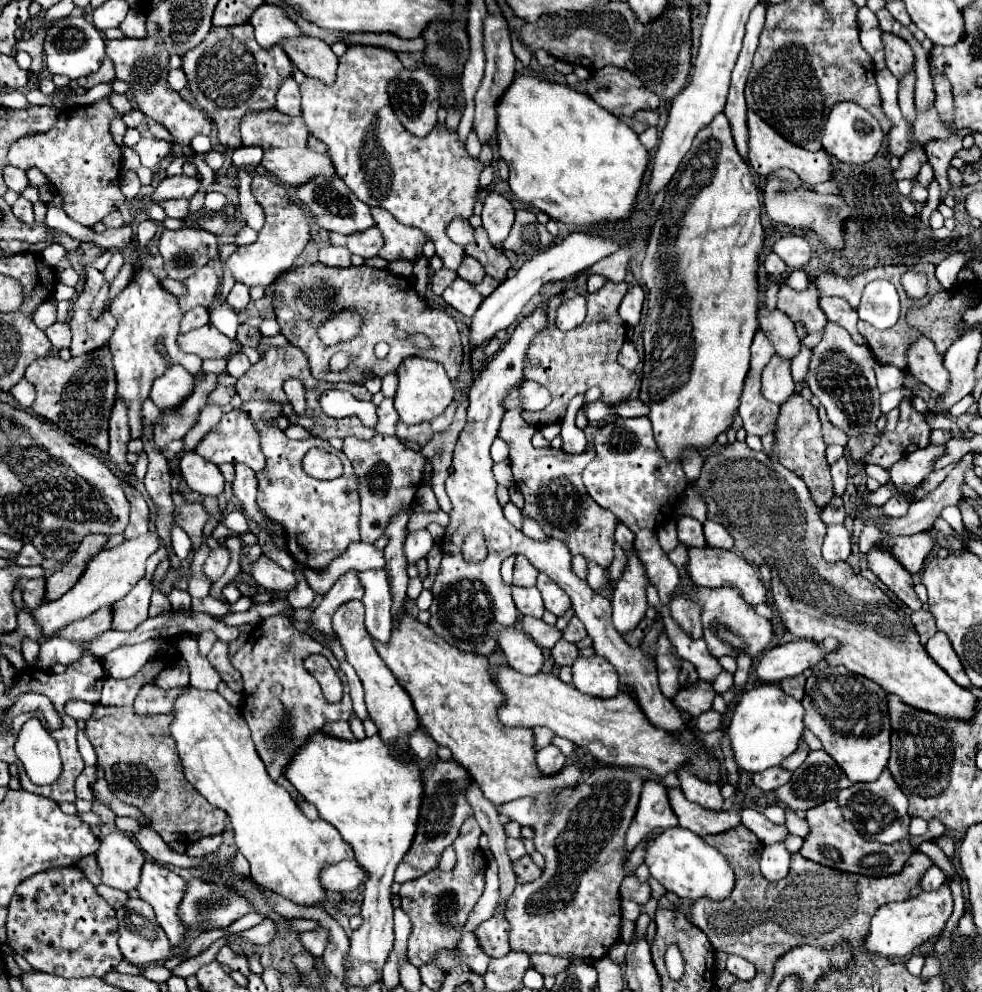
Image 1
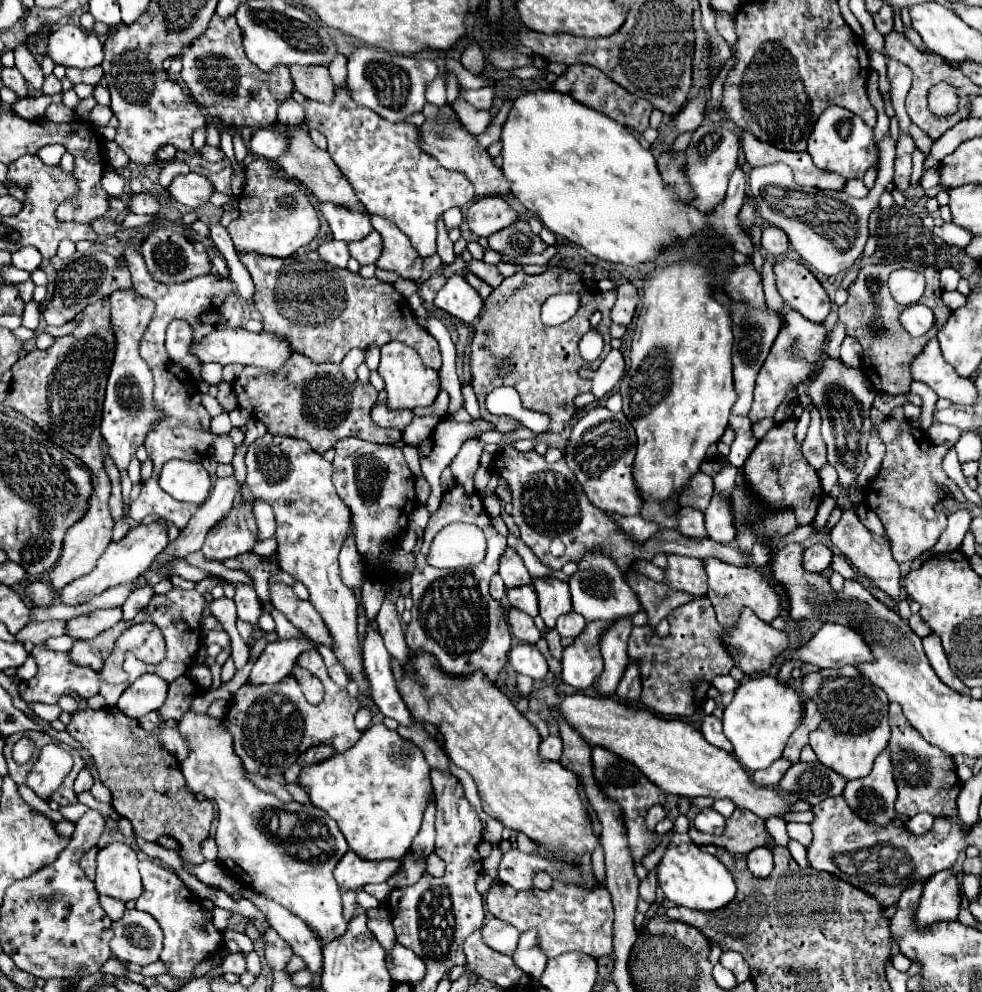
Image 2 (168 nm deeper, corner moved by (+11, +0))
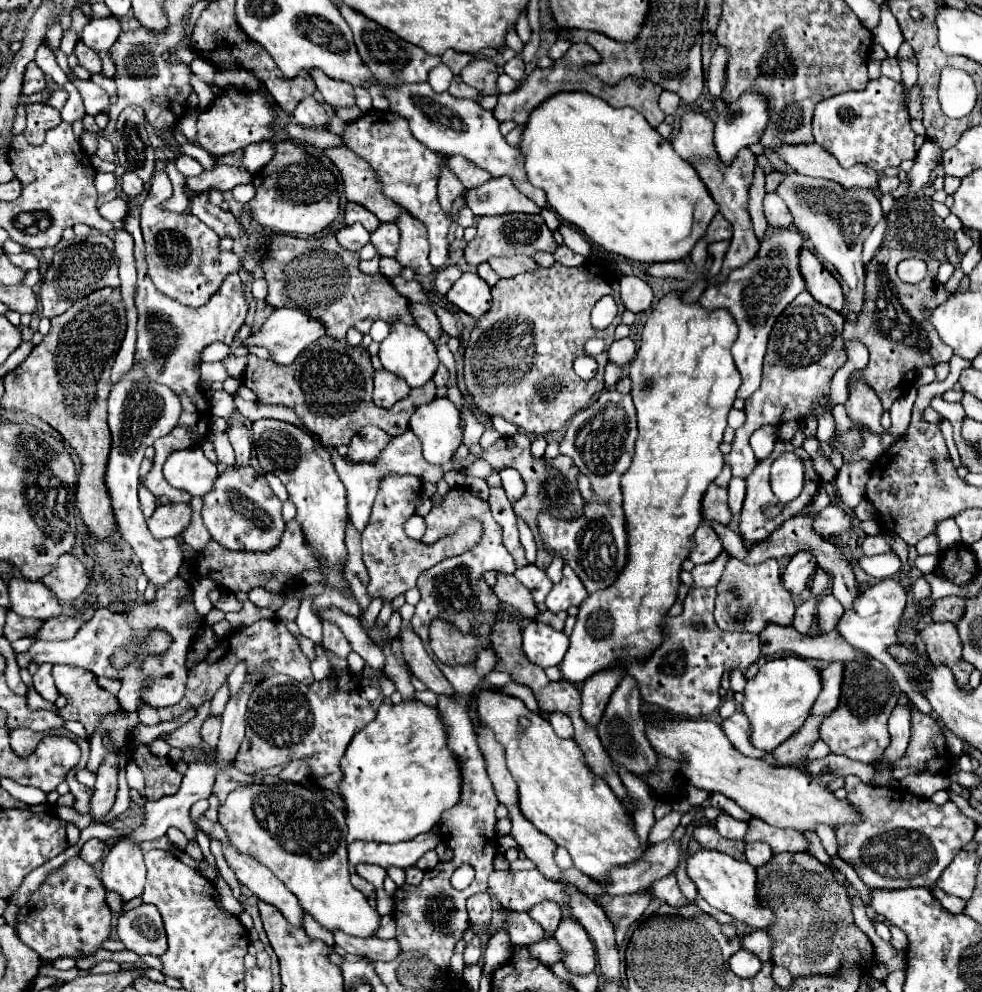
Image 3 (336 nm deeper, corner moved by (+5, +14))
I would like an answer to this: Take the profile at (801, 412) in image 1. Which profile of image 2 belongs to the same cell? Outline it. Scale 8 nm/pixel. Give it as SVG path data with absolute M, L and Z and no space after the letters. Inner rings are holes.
M786 420L778 426L774 426L754 448L750 458L744 464L744 480L766 500L766 508L794 508L798 526L810 524L816 516L816 510L822 502L822 484L818 478L818 472L804 460L800 452L800 444L794 440L794 428L796 424L792 420Z

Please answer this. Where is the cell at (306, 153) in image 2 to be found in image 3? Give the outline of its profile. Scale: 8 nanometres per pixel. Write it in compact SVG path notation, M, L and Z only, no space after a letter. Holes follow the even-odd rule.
M332 146L322 150L332 164L340 170L344 182L344 194L350 202L356 202L368 208L380 222L396 222L396 218L404 212L392 200L380 194L380 186L376 186L376 178L372 178L372 168L358 158L346 146Z

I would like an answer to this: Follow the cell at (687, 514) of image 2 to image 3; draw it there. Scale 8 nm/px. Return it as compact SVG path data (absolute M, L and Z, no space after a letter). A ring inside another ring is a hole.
M710 484L702 498L702 518L704 520L716 520L720 524L728 524L732 520L732 514L728 510L728 494L726 488L720 488L716 484Z

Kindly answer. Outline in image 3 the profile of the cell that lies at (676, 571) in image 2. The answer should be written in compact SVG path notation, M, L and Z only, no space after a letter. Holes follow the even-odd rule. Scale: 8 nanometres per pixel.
M702 522L698 526L696 534L692 536L692 542L694 542L694 548L692 548L688 560L692 560L696 566L714 562L722 554L720 538L716 538L716 532L710 528L710 522Z

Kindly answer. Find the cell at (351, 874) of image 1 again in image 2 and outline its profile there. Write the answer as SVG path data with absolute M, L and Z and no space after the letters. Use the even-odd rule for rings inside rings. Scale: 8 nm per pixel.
M352 850L344 854L344 858L338 862L334 876L342 890L358 890L366 884L380 884L390 880L390 876L398 874L402 870L400 860L382 860L382 862L370 862L358 858Z

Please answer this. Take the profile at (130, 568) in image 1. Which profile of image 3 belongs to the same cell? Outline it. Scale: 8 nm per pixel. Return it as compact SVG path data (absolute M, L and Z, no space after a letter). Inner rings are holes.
M162 504L146 520L148 530L158 540L174 538L184 532L190 524L190 506L188 504Z

